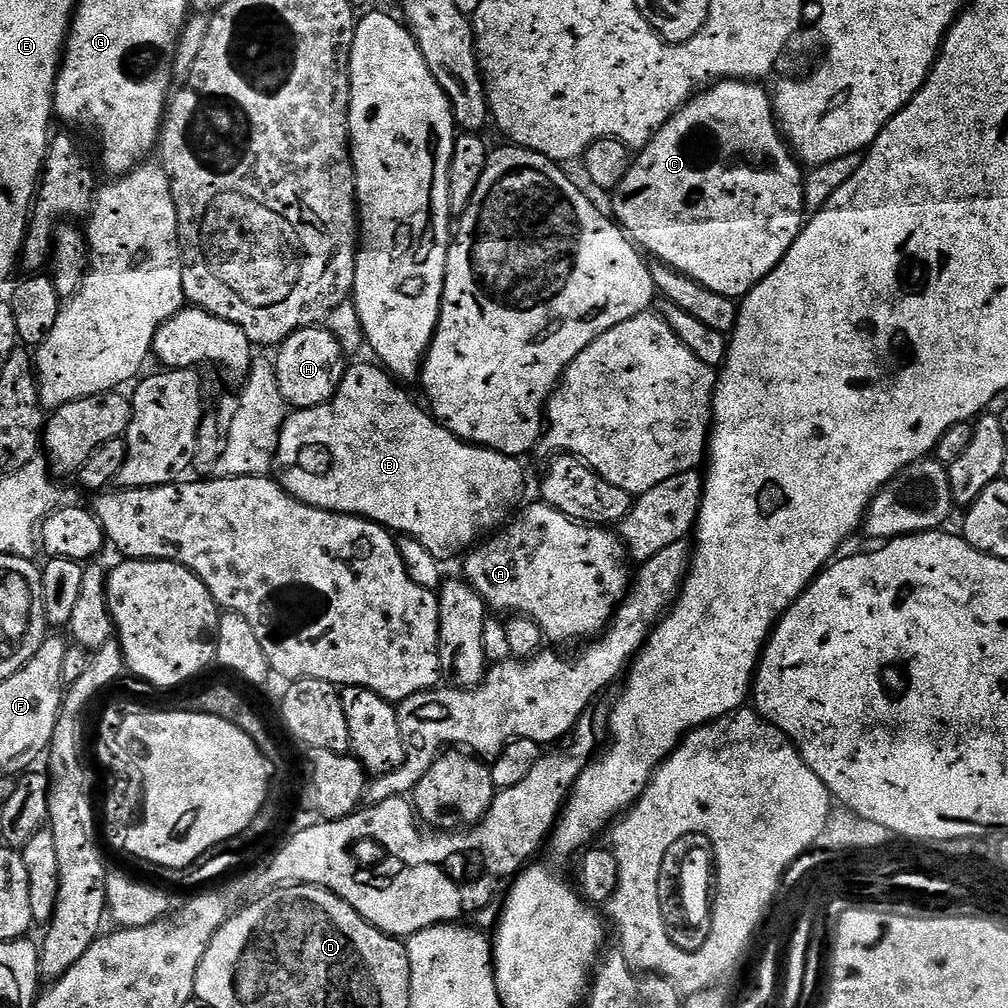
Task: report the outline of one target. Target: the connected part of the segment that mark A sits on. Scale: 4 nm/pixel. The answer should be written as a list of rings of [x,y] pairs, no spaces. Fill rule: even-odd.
[[[543,502],[530,505],[518,516],[483,542],[477,543],[463,557],[463,579],[491,611],[492,608],[496,611],[493,613],[508,612],[531,619],[543,632],[545,641],[568,644],[571,640],[588,642],[599,637],[611,624],[612,615],[630,587],[630,560],[619,535],[604,526],[589,526],[571,520],[566,514]]]

